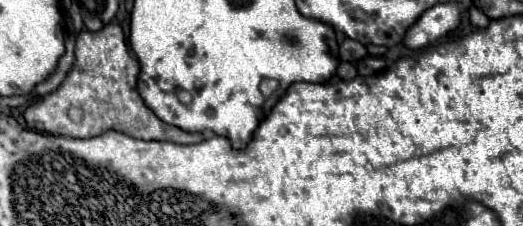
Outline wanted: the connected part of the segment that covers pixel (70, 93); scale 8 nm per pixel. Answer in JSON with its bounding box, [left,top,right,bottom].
[25,22,193,144]

